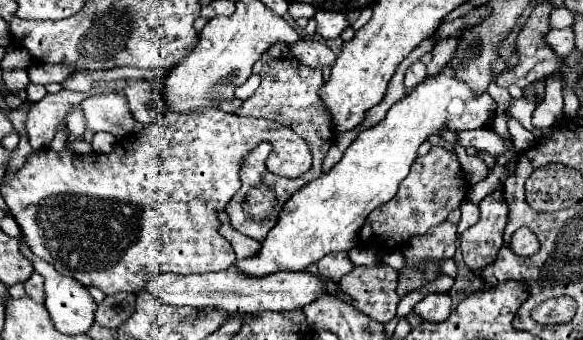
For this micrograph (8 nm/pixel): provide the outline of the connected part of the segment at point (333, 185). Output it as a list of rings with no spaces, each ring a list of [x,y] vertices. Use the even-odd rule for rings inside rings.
[[[451,65],[443,67],[435,77],[427,77],[405,99],[395,103],[383,121],[361,131],[329,173],[297,191],[283,207],[279,223],[261,243],[261,253],[235,265],[247,275],[263,277],[277,271],[301,271],[329,253],[349,251],[357,243],[357,233],[367,215],[395,197],[399,183],[409,175],[417,159],[417,149],[431,135],[485,127],[495,109],[497,105],[489,93],[475,95],[467,83],[455,79]]]

